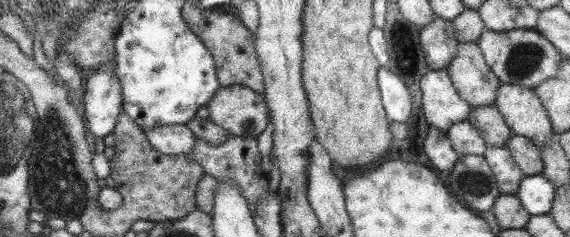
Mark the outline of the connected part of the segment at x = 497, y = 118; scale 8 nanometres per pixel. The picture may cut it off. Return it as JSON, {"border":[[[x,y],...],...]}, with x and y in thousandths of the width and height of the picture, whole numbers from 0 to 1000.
{"border":[[[868,443],[832,451],[819,511],[833,527],[846,578],[853,582],[856,616],[867,624],[888,620],[896,591],[896,536],[888,519],[882,477]]]}

